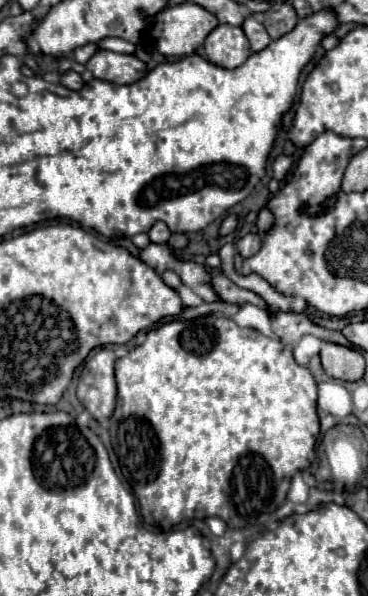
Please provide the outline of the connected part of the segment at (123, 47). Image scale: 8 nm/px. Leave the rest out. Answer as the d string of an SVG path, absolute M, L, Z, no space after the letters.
M107 38L99 42L99 48L111 50L121 54L134 54L136 46L119 38Z

